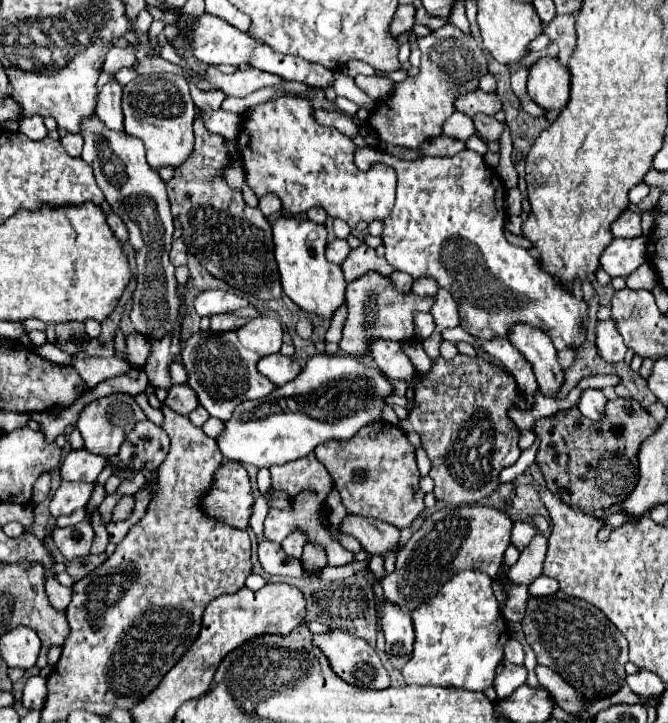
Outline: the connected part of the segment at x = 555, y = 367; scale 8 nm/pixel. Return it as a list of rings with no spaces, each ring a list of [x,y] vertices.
[[[514,323],[508,331],[508,341],[532,363],[542,395],[554,397],[564,381],[564,373],[548,333],[528,323]]]

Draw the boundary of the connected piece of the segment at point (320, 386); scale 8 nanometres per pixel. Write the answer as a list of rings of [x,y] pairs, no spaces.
[[[314,355],[292,381],[292,391],[290,383],[286,383],[262,399],[242,401],[232,411],[232,417],[224,421],[216,443],[228,461],[254,467],[284,465],[312,453],[322,441],[352,437],[360,427],[378,421],[384,403],[380,395],[384,397],[390,391],[390,381],[362,359]]]

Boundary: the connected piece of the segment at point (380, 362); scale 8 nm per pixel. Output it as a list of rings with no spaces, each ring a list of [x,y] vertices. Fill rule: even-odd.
[[[376,339],[370,343],[370,353],[372,353],[372,359],[376,361],[378,369],[388,379],[400,379],[406,383],[416,383],[418,371],[412,365],[412,361],[408,359],[408,355],[402,351],[400,343]]]

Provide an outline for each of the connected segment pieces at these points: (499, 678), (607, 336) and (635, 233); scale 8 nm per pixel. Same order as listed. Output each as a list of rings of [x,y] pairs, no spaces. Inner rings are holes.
[[[508,661],[500,663],[500,669],[496,671],[496,681],[494,681],[498,699],[506,699],[508,695],[512,695],[520,685],[524,685],[524,681],[526,681],[526,669],[524,667],[512,665]]]
[[[612,319],[600,321],[596,325],[596,349],[598,349],[598,355],[608,363],[624,361],[626,345],[620,333],[616,333],[616,325],[612,325]]]
[[[624,211],[614,223],[612,223],[612,233],[614,237],[640,237],[642,235],[642,227],[640,227],[640,215],[632,213],[632,211]]]

